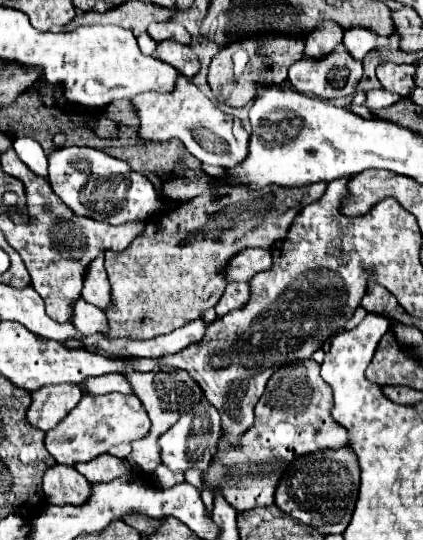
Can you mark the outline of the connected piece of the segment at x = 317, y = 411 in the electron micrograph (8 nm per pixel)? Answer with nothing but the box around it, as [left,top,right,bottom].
[203,360,349,512]

